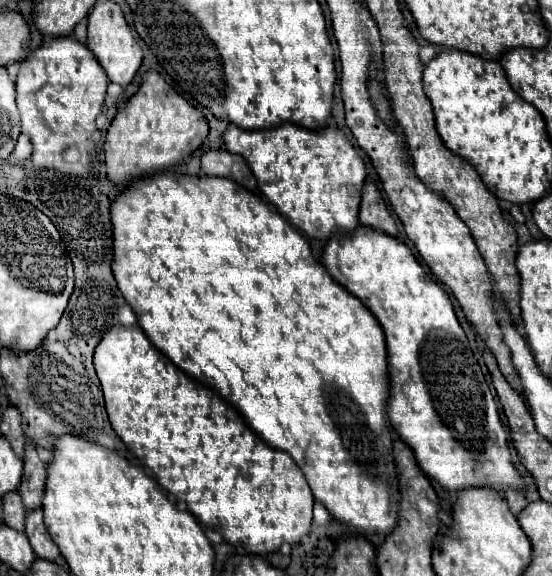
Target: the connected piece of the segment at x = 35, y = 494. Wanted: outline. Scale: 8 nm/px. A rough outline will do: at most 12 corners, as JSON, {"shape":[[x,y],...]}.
{"shape":[[27,442],[19,496],[27,510],[41,506],[47,466]]}

